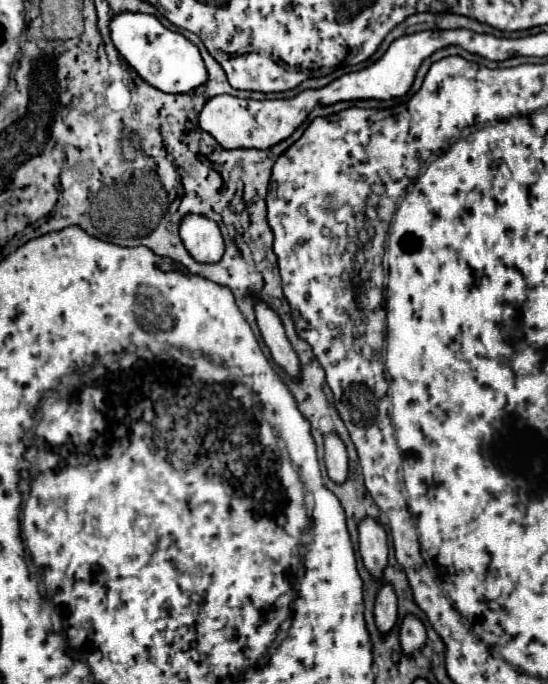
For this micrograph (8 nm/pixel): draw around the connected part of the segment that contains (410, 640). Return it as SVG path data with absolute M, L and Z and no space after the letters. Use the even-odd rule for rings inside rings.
M405 615L401 629L399 629L399 635L401 635L403 653L407 653L407 655L419 651L425 643L425 627L423 627L421 619L415 615Z

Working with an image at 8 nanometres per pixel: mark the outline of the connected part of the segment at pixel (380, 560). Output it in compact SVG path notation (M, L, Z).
M363 517L357 525L359 531L359 553L365 567L373 577L381 577L387 565L387 539L383 527L373 517Z

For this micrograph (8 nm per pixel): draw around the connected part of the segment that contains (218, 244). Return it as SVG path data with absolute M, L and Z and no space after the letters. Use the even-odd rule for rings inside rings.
M185 215L179 225L181 241L193 259L201 263L215 263L223 257L225 245L219 231L219 225L205 215Z

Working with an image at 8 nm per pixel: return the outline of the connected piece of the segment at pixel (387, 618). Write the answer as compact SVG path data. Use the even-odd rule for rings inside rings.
M385 583L375 599L375 623L381 633L389 633L397 621L397 595L393 585Z

